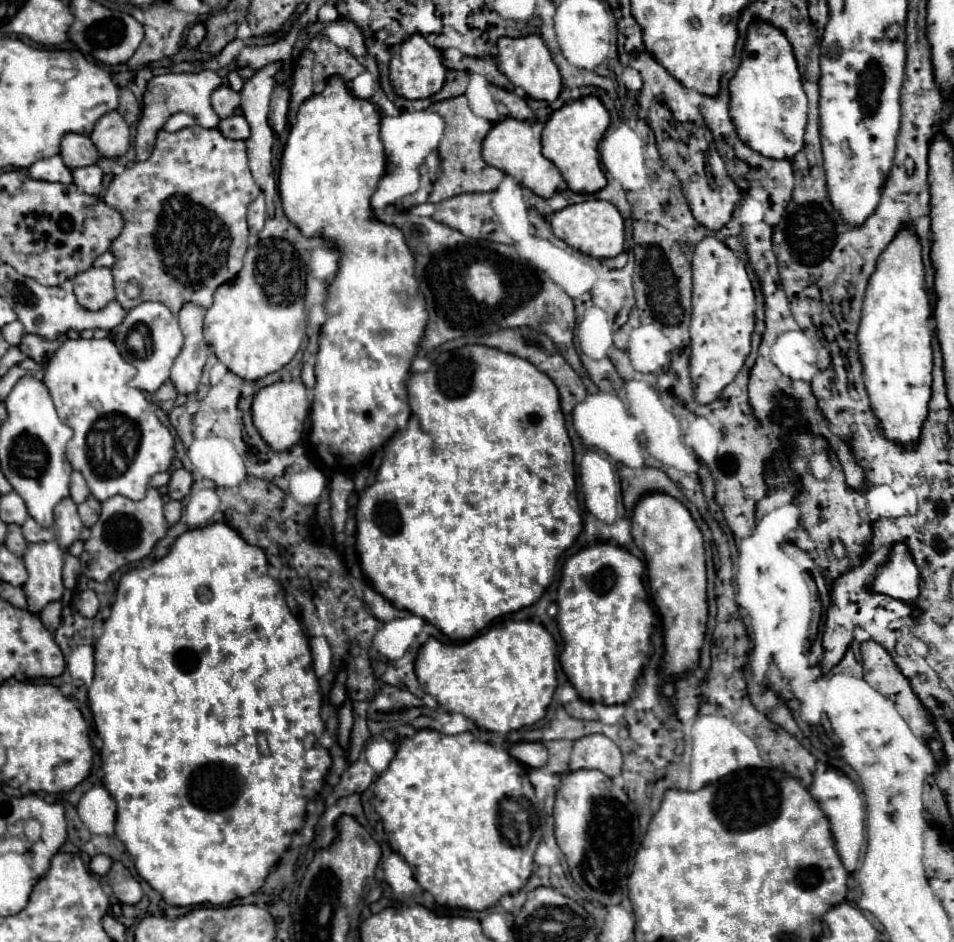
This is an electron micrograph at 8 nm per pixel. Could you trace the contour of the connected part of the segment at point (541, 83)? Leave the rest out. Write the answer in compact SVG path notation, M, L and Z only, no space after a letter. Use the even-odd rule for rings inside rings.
M528 35L520 39L502 37L498 39L498 69L516 85L526 91L528 97L540 99L540 101L556 101L562 89L560 73L556 63L552 61L550 51L546 49L544 41L538 35Z

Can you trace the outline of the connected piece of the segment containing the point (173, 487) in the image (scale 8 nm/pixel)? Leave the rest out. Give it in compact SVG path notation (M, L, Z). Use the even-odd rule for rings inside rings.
M176 469L168 483L170 499L184 499L192 487L192 473L186 469Z

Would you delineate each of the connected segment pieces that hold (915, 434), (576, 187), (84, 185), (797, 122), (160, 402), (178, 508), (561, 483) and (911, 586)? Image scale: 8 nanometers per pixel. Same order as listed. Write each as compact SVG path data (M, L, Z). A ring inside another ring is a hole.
M904 227L880 253L868 281L856 333L862 377L882 435L912 449L922 435L932 397L932 307L924 281L922 243L916 229Z
M588 95L578 101L572 101L558 111L554 111L544 125L542 131L542 155L550 159L562 177L566 179L568 187L574 193L596 193L606 187L606 177L600 169L600 155L598 155L598 143L604 137L604 131L610 125L610 115L604 109L604 105Z
M90 165L90 167L80 167L72 171L72 179L74 185L80 193L86 195L98 195L102 189L102 171L98 165Z
M768 21L748 25L744 55L728 85L728 111L738 137L754 151L770 159L792 159L804 147L808 123L806 93L794 57L794 49L784 31Z
M166 381L154 395L152 395L152 403L164 411L170 411L174 407L174 399L178 397L174 385L170 381Z
M170 501L164 505L164 517L168 525L174 525L182 517L182 501Z
M466 345L456 353L438 357L426 373L414 373L408 381L410 395L410 421L406 431L398 431L384 447L384 459L376 473L376 481L368 491L360 495L356 507L356 551L360 567L370 585L386 597L394 607L406 609L414 615L422 615L428 623L438 627L452 641L468 641L496 617L514 613L540 599L544 589L552 583L558 557L574 543L582 531L582 517L576 501L576 477L574 477L574 449L566 431L564 413L560 409L560 395L552 379L538 371L526 359L506 355L498 349L484 345ZM456 495L466 495L470 501L462 501Z
M896 543L890 549L890 561L880 567L872 591L886 593L890 597L902 599L902 601L914 601L918 597L918 567L914 565L914 559L910 559L910 553L906 551L904 543Z

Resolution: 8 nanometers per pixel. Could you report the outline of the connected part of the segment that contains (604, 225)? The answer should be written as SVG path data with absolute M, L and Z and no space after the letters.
M590 199L576 205L568 205L550 217L550 225L558 239L566 241L572 249L578 249L596 259L616 257L624 249L624 221L618 209L608 201Z

